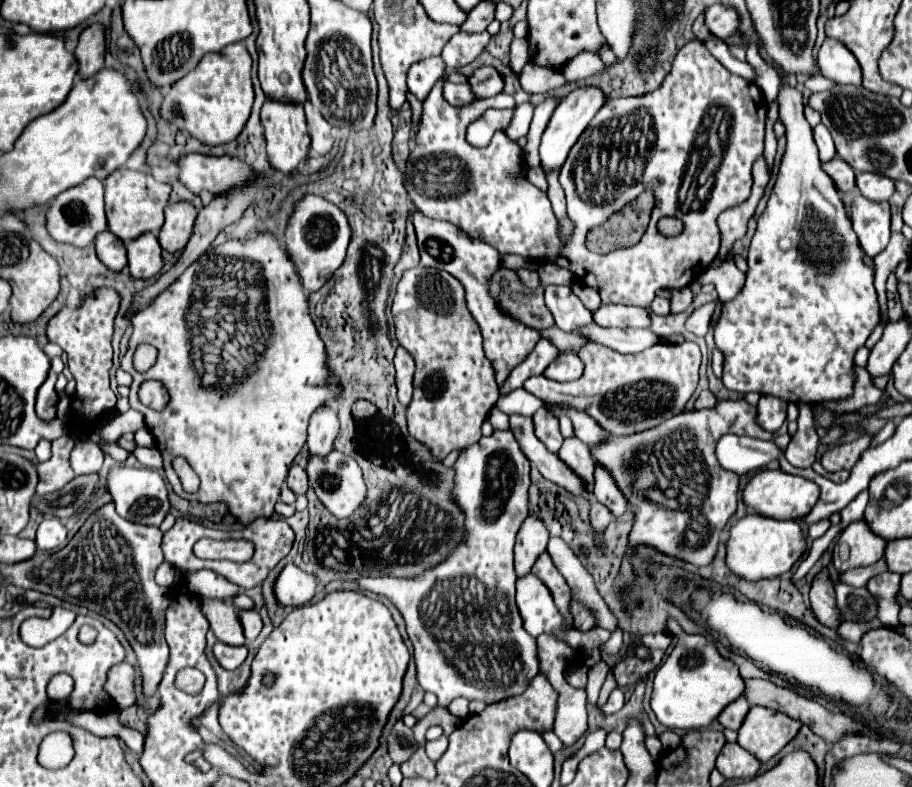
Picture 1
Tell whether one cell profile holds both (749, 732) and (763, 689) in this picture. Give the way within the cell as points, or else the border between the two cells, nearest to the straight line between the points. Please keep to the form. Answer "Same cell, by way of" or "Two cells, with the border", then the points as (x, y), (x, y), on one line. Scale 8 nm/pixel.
Two cells, with the border (750, 705), (764, 706), (772, 708), (777, 712), (783, 712), (783, 714), (787, 714), (793, 720), (799, 720), (802, 725)

